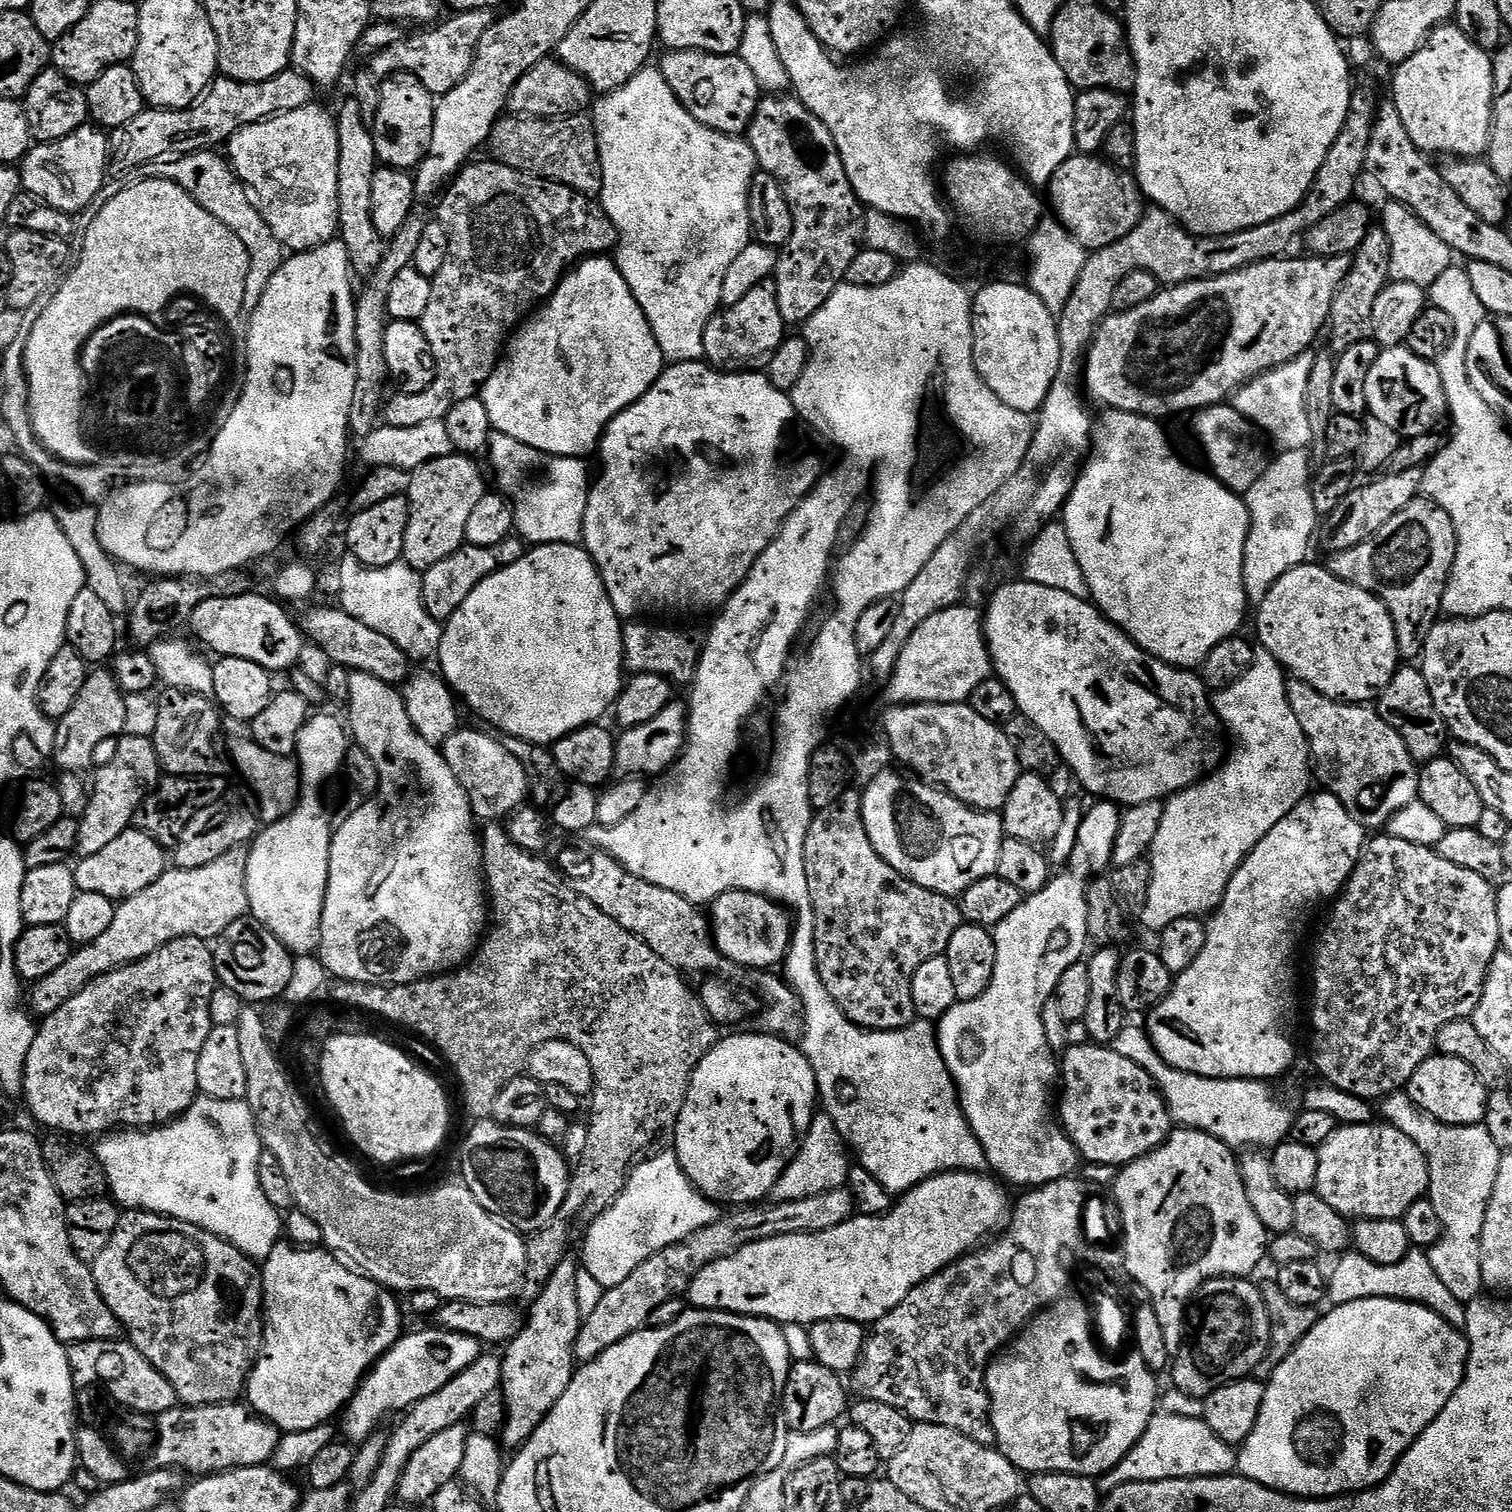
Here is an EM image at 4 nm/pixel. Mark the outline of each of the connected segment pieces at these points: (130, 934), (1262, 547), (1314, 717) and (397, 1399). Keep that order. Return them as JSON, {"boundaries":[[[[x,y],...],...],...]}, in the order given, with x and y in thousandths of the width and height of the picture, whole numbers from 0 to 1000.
{"boundaries":[[[[155,561],[139,570],[139,573],[131,573],[131,575],[114,573],[109,575],[102,586],[97,586],[97,589],[89,591],[89,594],[79,596],[73,613],[67,617],[67,620],[52,625],[48,633],[36,642],[36,644],[32,644],[21,651],[21,669],[24,673],[30,673],[46,663],[46,660],[62,649],[62,647],[91,636],[118,620],[128,619],[132,622],[142,622],[152,612],[155,612],[155,610],[165,605],[163,569],[163,563]]],[[[859,296],[858,298],[853,298],[853,299],[847,298],[846,301],[847,302],[845,302],[845,304],[843,302],[843,304],[842,304],[841,306],[839,306],[839,309],[837,310],[836,313],[835,313],[835,316],[832,319],[829,319],[829,321],[824,326],[824,333],[825,335],[825,338],[829,346],[827,347],[825,353],[825,360],[824,361],[824,364],[823,364],[822,385],[823,390],[825,392],[826,399],[828,399],[831,401],[833,401],[833,399],[837,397],[837,393],[842,389],[843,385],[844,385],[845,382],[848,382],[848,380],[851,380],[853,377],[856,377],[859,374],[859,373],[862,373],[866,370],[865,362],[867,361],[868,357],[869,360],[869,355],[872,352],[872,341],[869,335],[869,327],[868,326],[869,309],[866,300],[863,298],[863,297]]],[[[852,450],[853,470],[861,480],[865,489],[865,496],[869,503],[869,513],[873,515],[873,521],[885,528],[892,538],[903,549],[913,549],[917,546],[923,537],[938,529],[939,525],[939,511],[937,503],[934,502],[927,488],[913,475],[909,468],[901,466],[890,466],[888,463],[877,462],[869,454],[862,450]]],[[[284,877],[281,881],[265,883],[261,890],[246,903],[238,919],[228,932],[228,947],[231,950],[228,950],[233,954],[244,952],[251,945],[249,944],[259,934],[267,935],[279,925],[287,922],[287,919],[292,919],[298,911],[308,907],[318,896],[317,887],[288,877]]]]}

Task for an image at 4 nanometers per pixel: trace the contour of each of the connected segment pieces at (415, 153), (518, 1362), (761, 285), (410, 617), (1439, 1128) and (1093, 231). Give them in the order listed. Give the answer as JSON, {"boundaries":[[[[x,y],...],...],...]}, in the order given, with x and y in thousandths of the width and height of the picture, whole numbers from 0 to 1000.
{"boundaries":[[[[261,48],[251,53],[252,70],[249,79],[245,83],[249,106],[255,111],[275,112],[284,99],[287,88],[289,64],[271,48]]],[[[376,829],[366,843],[356,853],[352,866],[349,866],[347,879],[332,894],[332,920],[335,927],[335,940],[332,948],[334,958],[343,959],[366,933],[369,925],[374,922],[382,904],[381,886],[385,871],[382,866],[382,843],[385,841],[382,831]]],[[[509,184],[501,187],[485,202],[477,203],[470,210],[466,219],[465,237],[478,246],[503,246],[507,244],[519,224],[520,215],[517,205],[515,205],[515,192],[513,185]]],[[[228,367],[225,373],[224,401],[229,406],[242,411],[250,419],[255,419],[263,430],[270,433],[271,437],[283,437],[289,433],[294,421],[292,411],[284,409],[279,396],[278,379],[269,373],[259,373],[255,376],[243,376],[237,373],[233,367]]],[[[931,722],[915,726],[914,732],[915,740],[932,751],[944,767],[946,782],[944,793],[947,794],[954,813],[952,822],[948,823],[944,828],[946,835],[962,858],[969,861],[975,860],[981,852],[979,817],[981,804],[992,780],[993,760],[989,757],[983,746],[978,743],[955,743],[940,734],[938,730],[932,726]]],[[[710,102],[700,110],[697,118],[692,122],[692,134],[698,142],[696,144],[720,167],[745,157],[758,140],[758,132],[751,116],[728,104],[725,102]]]]}

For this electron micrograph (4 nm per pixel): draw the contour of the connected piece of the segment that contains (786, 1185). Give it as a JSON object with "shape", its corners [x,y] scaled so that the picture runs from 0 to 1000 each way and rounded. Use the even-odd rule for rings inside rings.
{"shape":[[[547,737],[538,737],[537,745],[534,747],[534,751],[531,752],[529,761],[526,763],[516,781],[511,785],[510,793],[515,795],[536,792],[538,790],[544,790],[552,786],[559,785],[562,774],[561,765],[562,767],[562,760],[550,740]]]}

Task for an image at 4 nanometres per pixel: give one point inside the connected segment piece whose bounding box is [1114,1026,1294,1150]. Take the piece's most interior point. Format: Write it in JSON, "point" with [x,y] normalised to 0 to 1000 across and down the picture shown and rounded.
{"point":[821,737]}

